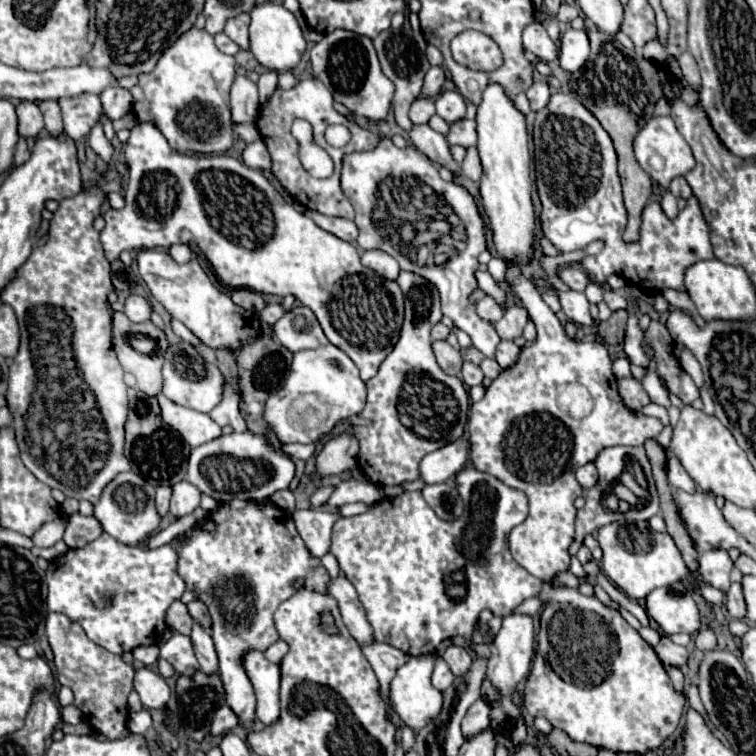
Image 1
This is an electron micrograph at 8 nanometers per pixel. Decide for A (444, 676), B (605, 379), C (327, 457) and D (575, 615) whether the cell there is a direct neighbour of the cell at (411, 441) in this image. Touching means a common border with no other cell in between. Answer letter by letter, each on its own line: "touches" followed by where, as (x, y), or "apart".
A: apart
B: touches (467, 419)
C: touches (359, 446)
D: apart

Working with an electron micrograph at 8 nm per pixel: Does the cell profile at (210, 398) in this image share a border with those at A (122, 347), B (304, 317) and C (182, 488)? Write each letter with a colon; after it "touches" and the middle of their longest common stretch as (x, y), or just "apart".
A: touches (162, 368)
B: apart
C: apart

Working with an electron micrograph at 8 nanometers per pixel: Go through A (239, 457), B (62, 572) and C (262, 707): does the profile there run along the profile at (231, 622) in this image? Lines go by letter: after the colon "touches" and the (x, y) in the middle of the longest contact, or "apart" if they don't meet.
A: touches (241, 499)
B: touches (176, 566)
C: touches (249, 679)

